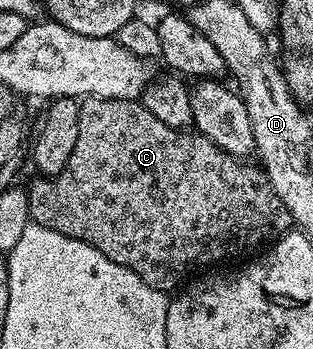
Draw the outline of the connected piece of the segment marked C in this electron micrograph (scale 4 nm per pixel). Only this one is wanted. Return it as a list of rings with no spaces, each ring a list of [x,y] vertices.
[[[85,98],[82,99],[79,107],[79,115],[81,116],[81,124],[77,124],[77,145],[73,147],[73,152],[69,156],[69,164],[65,164],[65,168],[59,174],[42,179],[43,202],[29,201],[30,221],[34,225],[44,226],[53,232],[61,232],[61,236],[69,236],[73,240],[81,240],[85,244],[97,248],[97,252],[109,256],[109,260],[113,260],[117,264],[129,268],[137,276],[141,276],[141,280],[145,280],[145,284],[149,284],[153,289],[164,292],[174,291],[184,281],[184,279],[182,280],[183,273],[190,266],[211,268],[214,267],[211,266],[214,262],[227,262],[230,258],[244,257],[243,259],[246,259],[278,242],[284,234],[292,229],[293,223],[289,208],[285,208],[281,196],[277,196],[277,192],[273,192],[271,181],[258,165],[255,165],[256,167],[250,166],[252,164],[250,161],[235,158],[229,152],[217,148],[217,144],[203,134],[169,128],[169,124],[157,120],[157,116],[153,116],[153,112],[149,112],[149,108],[145,108],[142,101],[121,100],[120,98]]]

